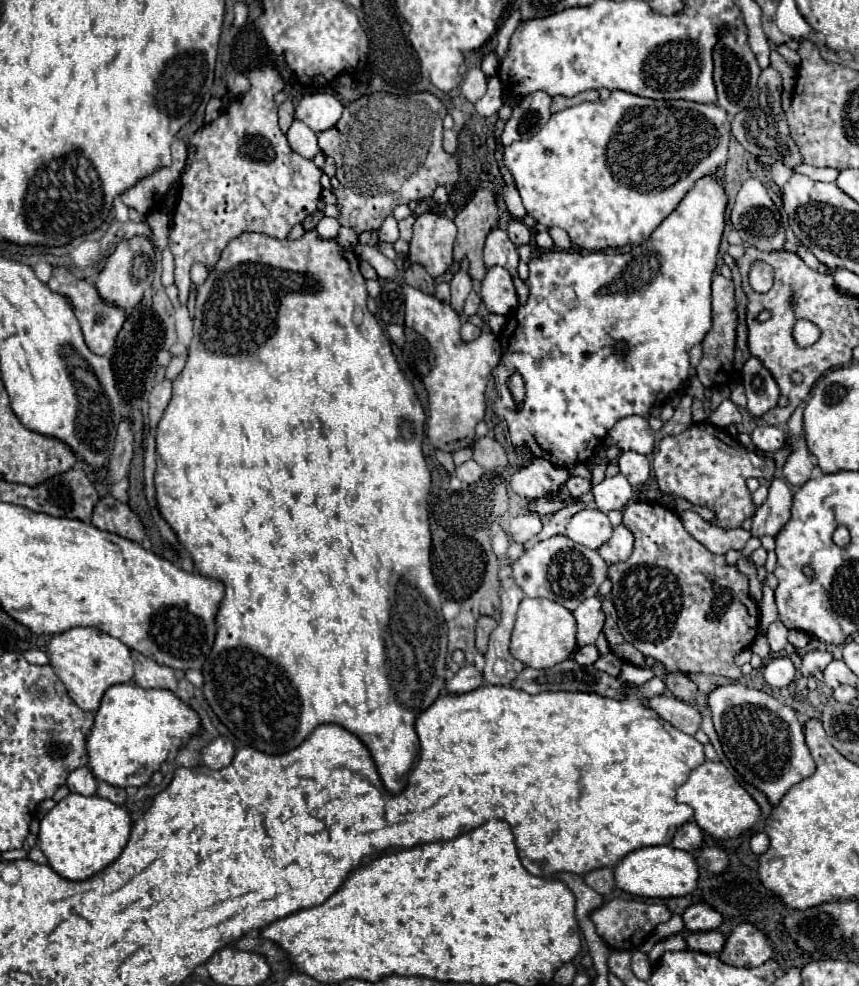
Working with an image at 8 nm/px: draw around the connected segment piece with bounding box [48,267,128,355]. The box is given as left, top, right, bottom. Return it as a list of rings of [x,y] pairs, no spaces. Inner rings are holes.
[[[52,267],[52,277],[48,281],[48,287],[52,291],[64,295],[70,301],[70,305],[72,305],[72,309],[76,313],[76,319],[80,321],[80,327],[82,327],[82,333],[84,333],[84,339],[86,339],[86,345],[90,347],[90,351],[96,353],[96,355],[106,355],[114,347],[116,335],[122,329],[122,325],[124,325],[124,321],[128,317],[128,311],[120,309],[120,307],[116,307],[112,303],[106,303],[98,295],[98,291],[96,291],[96,287],[92,283],[88,283],[86,279],[74,277],[68,271],[68,267]]]

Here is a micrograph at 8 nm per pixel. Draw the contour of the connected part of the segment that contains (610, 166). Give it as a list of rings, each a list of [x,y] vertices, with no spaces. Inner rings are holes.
[[[612,91],[606,101],[580,103],[554,113],[532,139],[516,141],[504,149],[504,165],[516,181],[528,215],[548,229],[564,229],[578,249],[598,251],[644,243],[676,209],[696,179],[716,173],[726,163],[728,141],[728,113],[716,103],[656,101],[626,91]]]

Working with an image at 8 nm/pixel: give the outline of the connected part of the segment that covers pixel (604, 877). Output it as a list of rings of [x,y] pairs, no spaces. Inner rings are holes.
[[[596,869],[596,871],[590,871],[584,875],[584,883],[592,889],[596,889],[596,893],[604,895],[608,891],[612,891],[614,887],[614,877],[612,877],[612,869]]]

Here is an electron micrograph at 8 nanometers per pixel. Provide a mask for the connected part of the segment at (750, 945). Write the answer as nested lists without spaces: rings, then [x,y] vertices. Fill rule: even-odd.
[[[750,923],[736,925],[728,935],[718,959],[734,967],[758,967],[772,957],[766,935]]]

